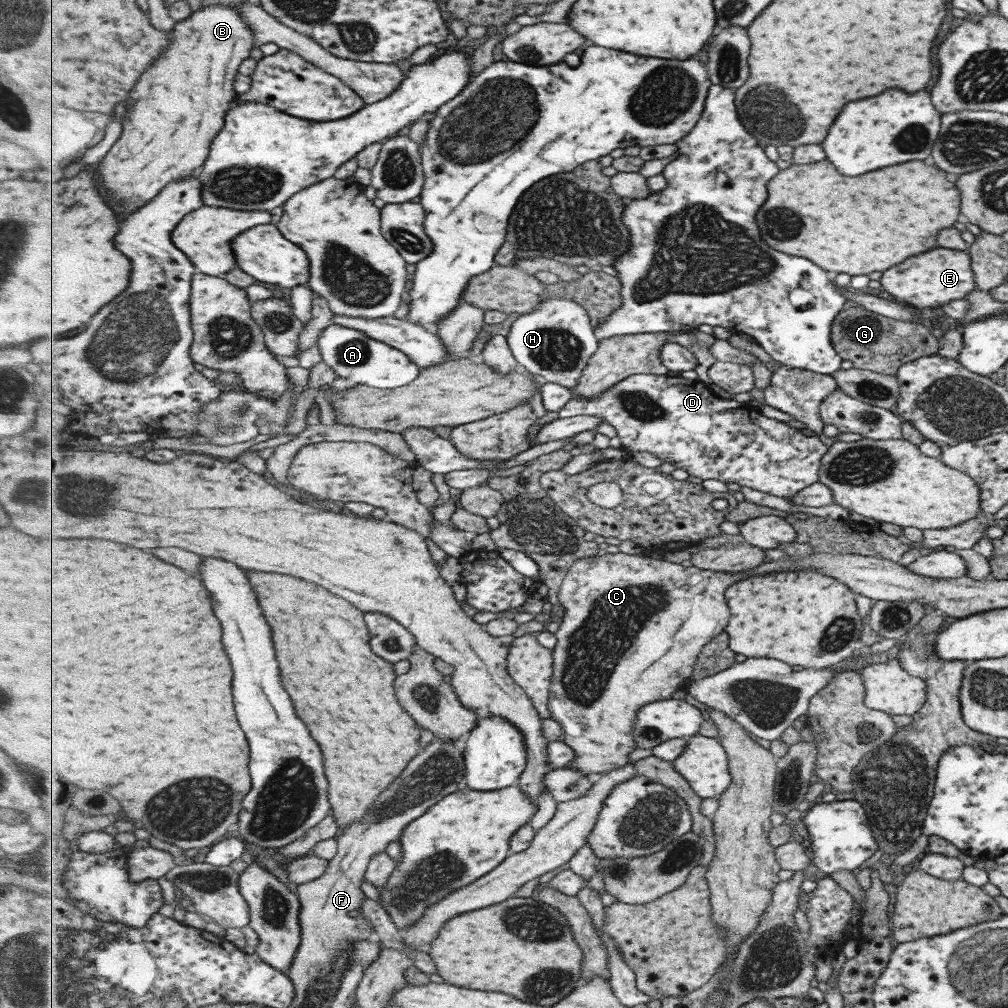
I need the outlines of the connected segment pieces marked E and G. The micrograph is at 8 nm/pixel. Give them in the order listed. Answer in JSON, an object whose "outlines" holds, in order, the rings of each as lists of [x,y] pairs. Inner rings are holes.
{"outlines":[[[[935,248],[925,254],[907,258],[905,262],[885,270],[878,280],[883,290],[891,294],[900,305],[909,307],[940,308],[952,300],[961,300],[974,290],[973,274],[970,270],[969,254],[965,250]]],[[[855,305],[841,310],[835,318],[831,327],[831,342],[832,346],[836,347],[837,354],[852,362],[853,367],[879,374],[895,374],[897,368],[905,362],[912,361],[913,358],[935,355],[939,350],[938,339],[918,323],[897,321]],[[884,348],[887,356],[883,356]],[[902,350],[909,354],[907,358],[902,358]]]]}

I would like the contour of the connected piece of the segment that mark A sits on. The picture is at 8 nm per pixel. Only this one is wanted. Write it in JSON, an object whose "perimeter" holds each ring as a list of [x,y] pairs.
{"perimeter":[[[340,324],[329,326],[318,342],[323,361],[327,363],[338,376],[352,381],[355,385],[367,385],[378,389],[400,389],[411,385],[422,370],[420,366],[389,343],[370,338],[361,330],[354,330]]]}

